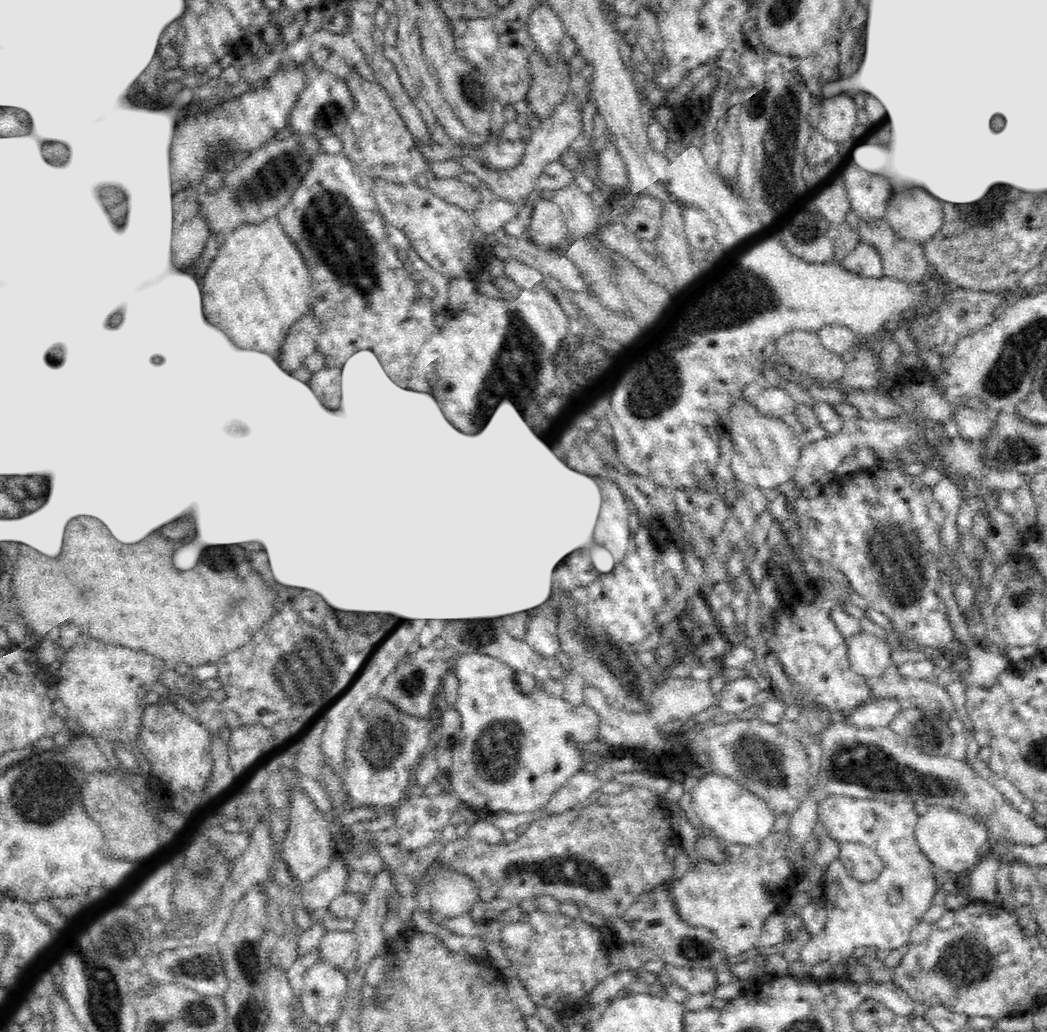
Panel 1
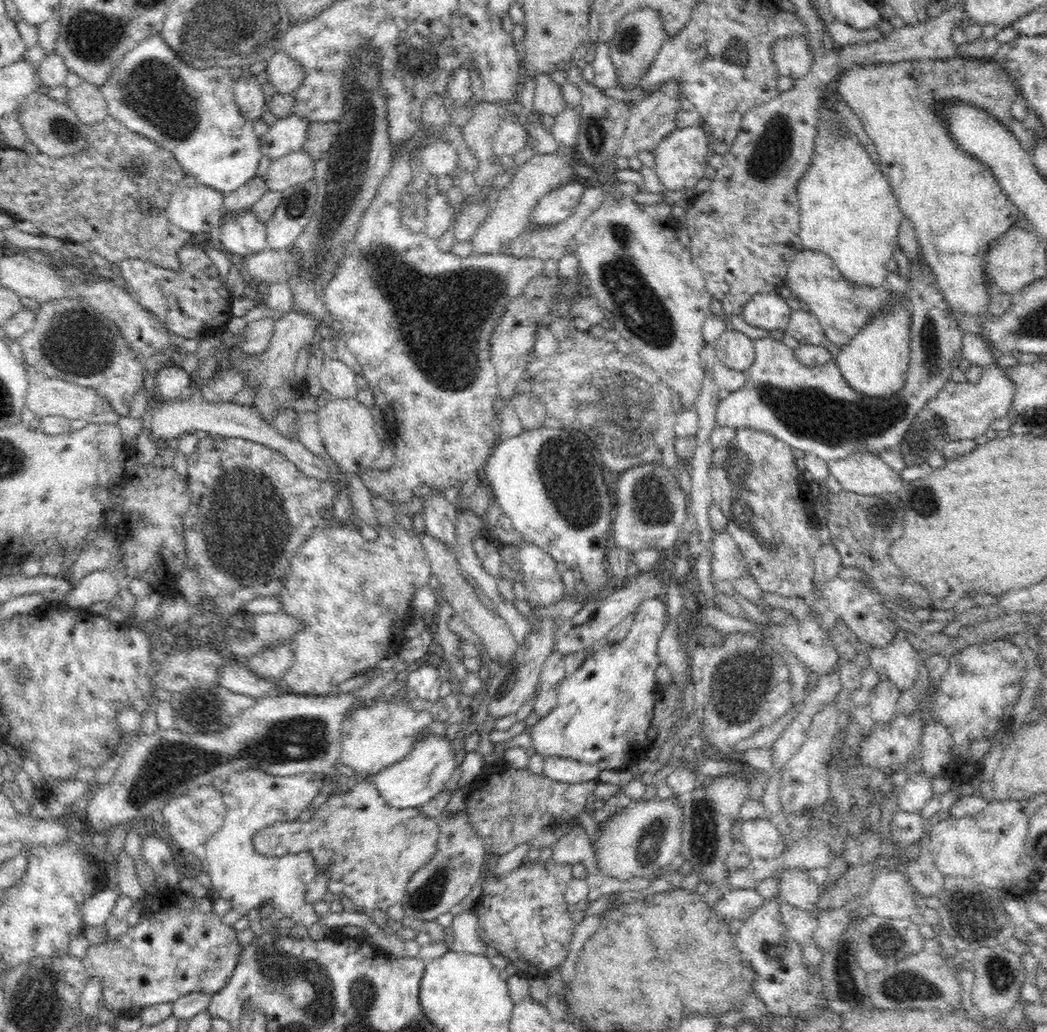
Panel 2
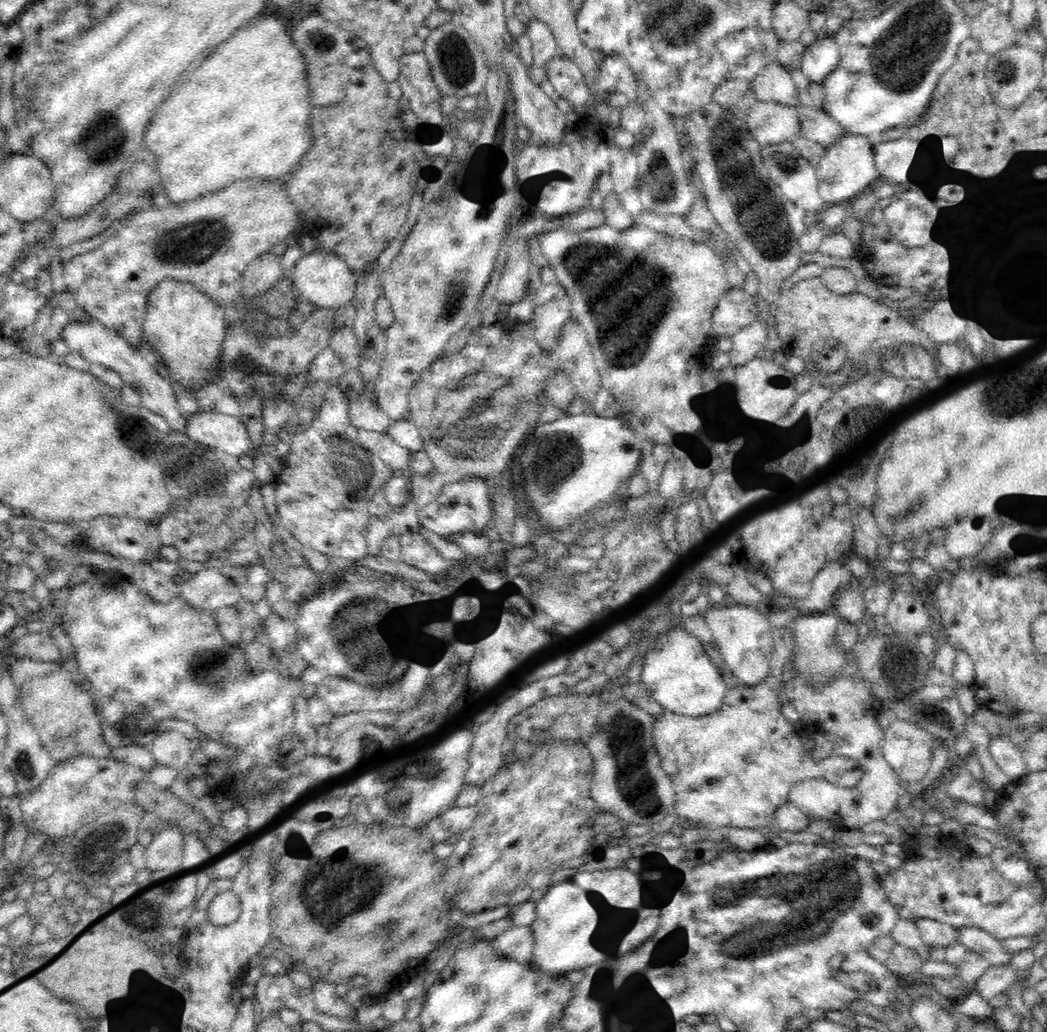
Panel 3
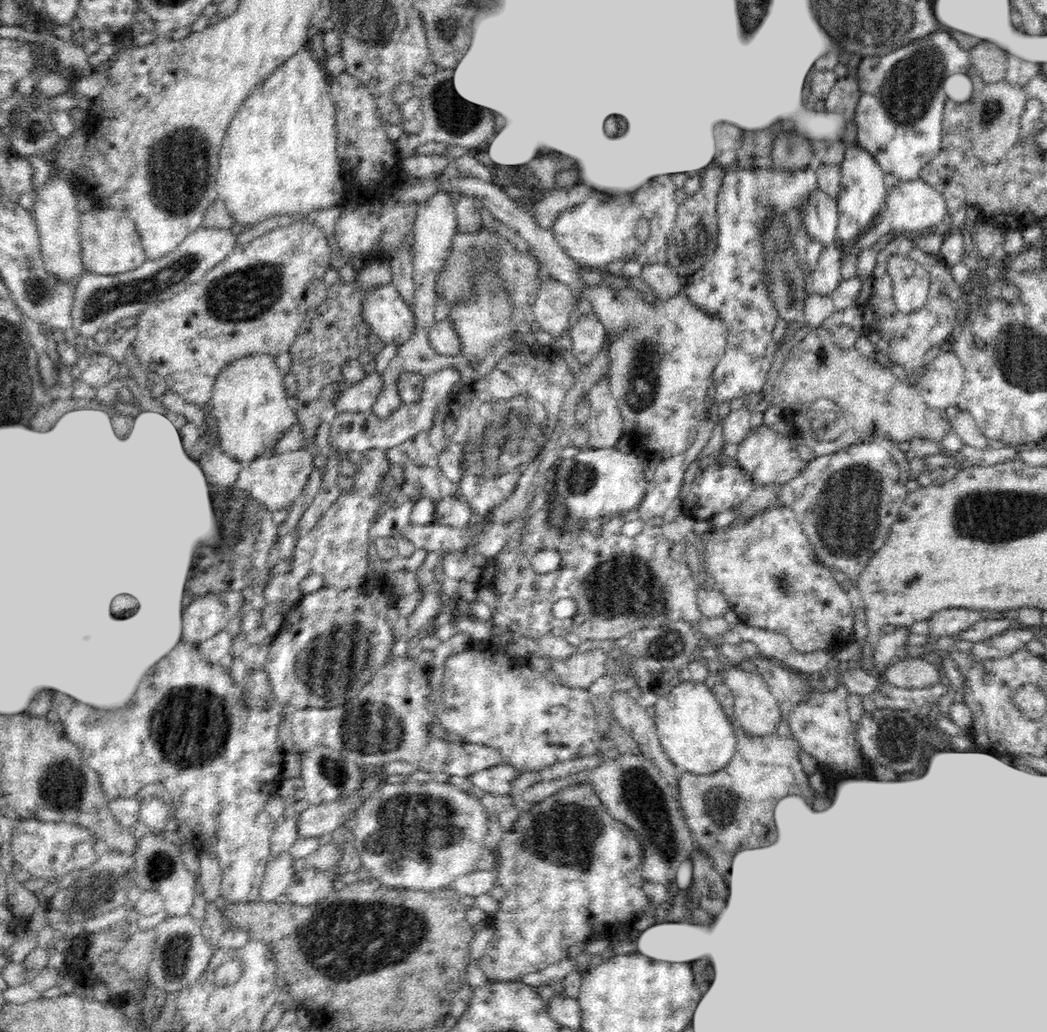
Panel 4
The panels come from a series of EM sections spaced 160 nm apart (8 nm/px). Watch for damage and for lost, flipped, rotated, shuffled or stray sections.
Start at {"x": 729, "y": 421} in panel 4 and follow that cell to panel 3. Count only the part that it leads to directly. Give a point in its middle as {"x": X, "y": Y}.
{"x": 746, "y": 345}

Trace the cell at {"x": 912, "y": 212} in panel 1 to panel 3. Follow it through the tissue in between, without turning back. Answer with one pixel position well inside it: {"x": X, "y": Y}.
{"x": 901, "y": 162}

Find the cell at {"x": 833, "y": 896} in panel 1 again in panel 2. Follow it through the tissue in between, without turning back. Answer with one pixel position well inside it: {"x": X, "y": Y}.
{"x": 253, "y": 801}

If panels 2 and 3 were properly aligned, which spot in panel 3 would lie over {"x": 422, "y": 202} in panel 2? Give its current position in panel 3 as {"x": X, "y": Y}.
{"x": 648, "y": 167}

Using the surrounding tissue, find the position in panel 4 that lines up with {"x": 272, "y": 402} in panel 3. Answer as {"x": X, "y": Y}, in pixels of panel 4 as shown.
{"x": 321, "y": 434}

